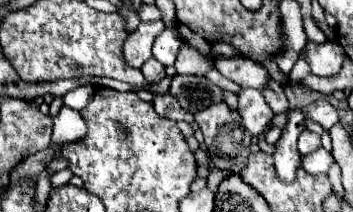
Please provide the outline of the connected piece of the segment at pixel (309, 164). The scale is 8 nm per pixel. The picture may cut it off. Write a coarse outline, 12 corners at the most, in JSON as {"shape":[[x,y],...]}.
{"shape":[[322,147],[302,157],[310,175],[324,175],[332,165],[332,155]]}

